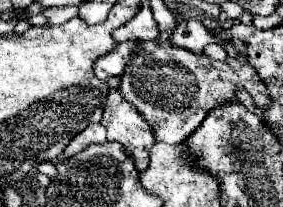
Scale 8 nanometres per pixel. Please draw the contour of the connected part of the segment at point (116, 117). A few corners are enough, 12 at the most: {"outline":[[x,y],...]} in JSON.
{"outline":[[115,89],[107,95],[101,125],[107,139],[147,169],[153,129]]}

